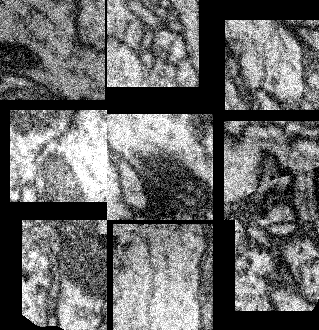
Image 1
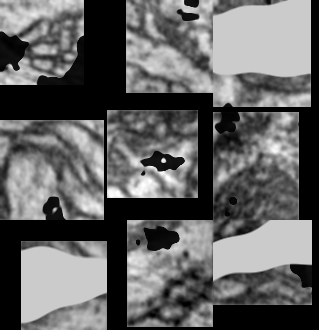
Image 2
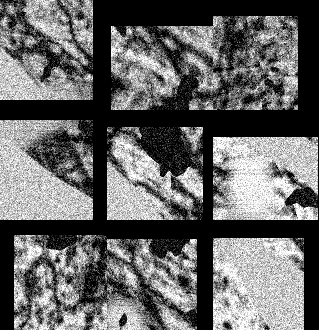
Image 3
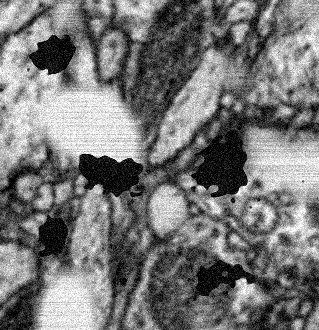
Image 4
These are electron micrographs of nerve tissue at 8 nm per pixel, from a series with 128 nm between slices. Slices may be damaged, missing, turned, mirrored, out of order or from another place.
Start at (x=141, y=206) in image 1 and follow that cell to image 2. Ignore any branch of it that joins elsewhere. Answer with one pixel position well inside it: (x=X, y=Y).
(x=147, y=192)

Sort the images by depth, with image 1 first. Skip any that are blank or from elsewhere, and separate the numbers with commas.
1, 2, 4, 3

